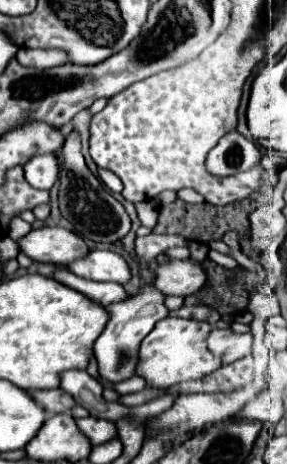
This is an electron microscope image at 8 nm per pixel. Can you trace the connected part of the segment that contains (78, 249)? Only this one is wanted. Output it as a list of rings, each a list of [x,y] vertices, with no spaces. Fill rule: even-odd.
[[[62,227],[32,229],[18,241],[18,245],[30,259],[60,267],[68,267],[72,261],[86,257],[90,251],[76,233]]]

